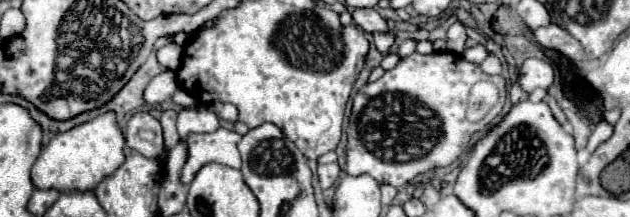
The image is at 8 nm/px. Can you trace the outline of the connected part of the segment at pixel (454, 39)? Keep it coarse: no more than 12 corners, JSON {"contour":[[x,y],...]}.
{"contour":[[455,22],[447,30],[447,50],[465,50],[465,26]]}

